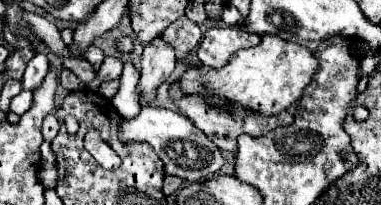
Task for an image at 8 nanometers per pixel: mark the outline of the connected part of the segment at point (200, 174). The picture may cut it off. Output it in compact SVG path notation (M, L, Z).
M151 105L141 107L141 113L135 119L121 123L119 137L125 139L125 143L127 141L147 141L155 149L155 153L161 157L161 161L165 163L165 173L177 175L185 181L211 179L225 165L225 157L221 149L201 129L197 129L185 115L171 111L171 109L151 107Z

